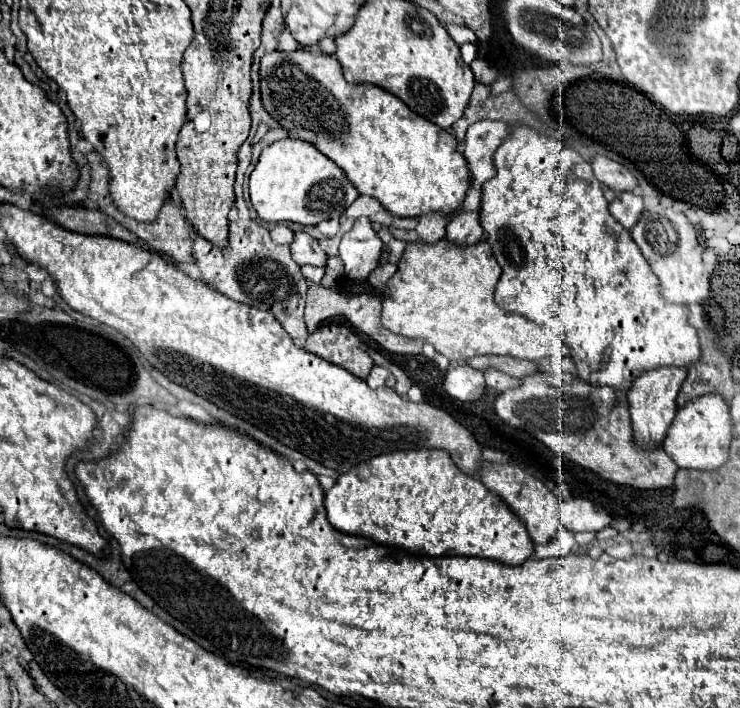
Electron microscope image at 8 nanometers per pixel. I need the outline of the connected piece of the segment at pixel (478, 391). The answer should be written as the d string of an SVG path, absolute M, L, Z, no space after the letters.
M467 364L449 368L449 372L445 376L445 390L463 402L479 400L485 392L483 372L471 368Z

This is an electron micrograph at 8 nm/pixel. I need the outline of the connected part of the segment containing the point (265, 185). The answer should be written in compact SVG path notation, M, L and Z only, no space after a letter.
M283 138L263 148L255 170L249 176L249 194L261 220L273 224L297 222L303 226L313 226L321 220L329 220L333 214L343 214L359 196L335 162L325 158L313 144L293 138Z

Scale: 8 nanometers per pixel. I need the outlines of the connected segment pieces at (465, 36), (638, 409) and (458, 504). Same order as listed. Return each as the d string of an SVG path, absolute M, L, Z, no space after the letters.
M443 24L447 34L457 42L457 44L465 44L465 42L477 42L477 36L467 28L467 26L457 26L457 24Z
M661 366L657 370L645 370L645 374L639 374L633 382L633 386L629 388L629 412L631 412L631 420L633 420L633 434L635 434L635 442L641 448L655 448L661 446L667 428L671 426L677 406L675 406L675 396L683 384L683 380L687 378L687 368L679 368L679 366Z
M413 450L413 452L389 452L389 454L381 454L381 456L375 456L367 462L361 462L357 466L353 466L349 472L341 474L335 482L335 486L325 492L325 510L327 510L327 520L331 522L333 528L345 532L345 534L359 534L359 536L365 536L365 538L371 538L379 544L385 544L385 546L397 546L397 548L403 548L407 552L413 552L413 554L423 554L423 556L481 556L481 558L491 558L491 560L499 560L503 564L523 564L527 558L531 558L533 554L533 540L529 540L529 532L523 524L523 520L495 494L495 492L489 492L485 488L483 482L479 482L479 478L475 476L469 476L465 472L461 472L449 458L447 452L443 450Z

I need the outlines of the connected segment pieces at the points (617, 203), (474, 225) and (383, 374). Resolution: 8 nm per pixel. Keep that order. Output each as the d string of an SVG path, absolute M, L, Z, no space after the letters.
M623 192L623 198L615 198L609 204L609 210L611 210L611 216L625 230L631 230L635 226L635 222L639 222L641 212L645 210L645 204L637 192Z
M457 212L447 226L445 238L457 246L471 246L481 242L483 228L479 224L479 212Z
M373 366L371 374L367 376L367 386L369 388L381 388L381 386L395 386L395 378L387 368L381 366Z

